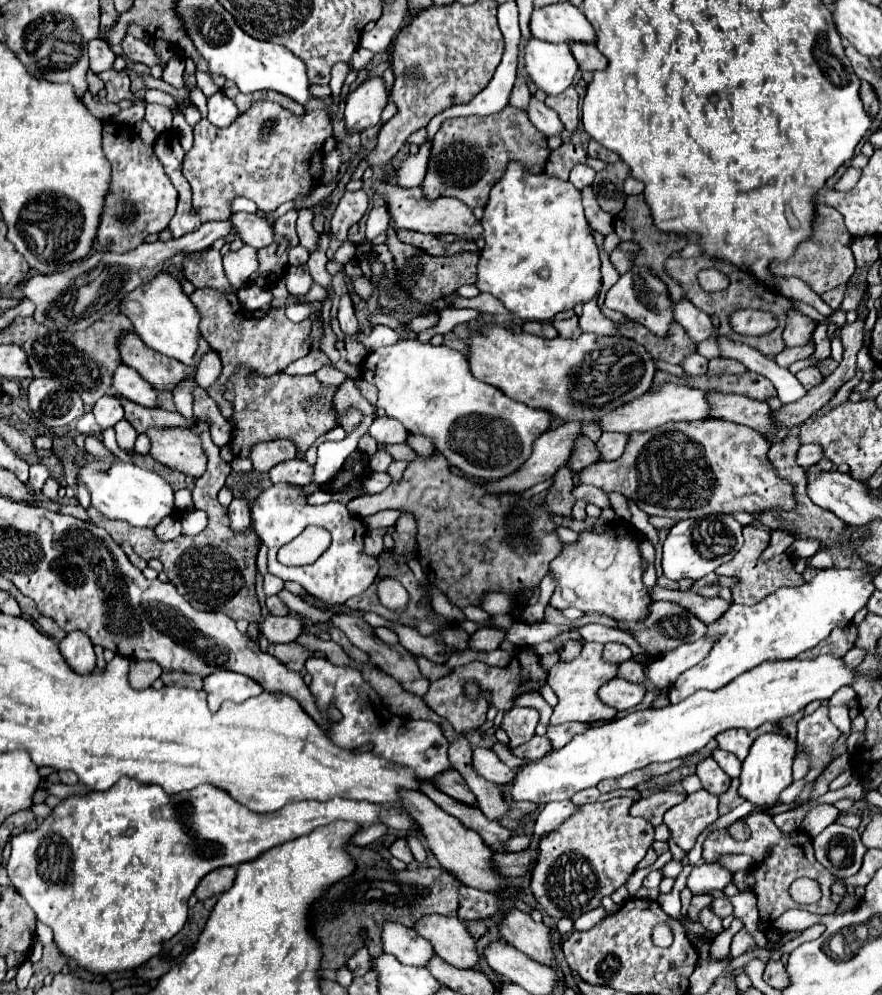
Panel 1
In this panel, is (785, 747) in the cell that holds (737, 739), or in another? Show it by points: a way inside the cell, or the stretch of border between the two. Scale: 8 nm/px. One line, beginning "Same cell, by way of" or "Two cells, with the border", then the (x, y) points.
Two cells, with the border (742, 761), (747, 758), (751, 746), (759, 736), (766, 733), (787, 734)

